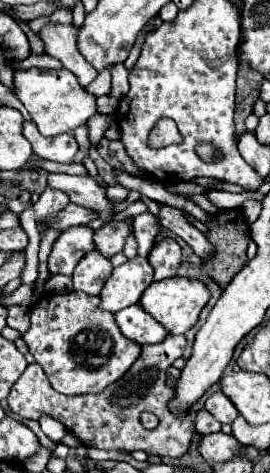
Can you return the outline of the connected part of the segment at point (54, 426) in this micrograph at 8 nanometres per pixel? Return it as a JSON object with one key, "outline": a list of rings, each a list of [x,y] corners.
{"outline":[[[41,415],[39,423],[41,423],[43,433],[45,433],[51,441],[55,441],[55,443],[59,443],[59,441],[67,435],[67,427],[65,427],[61,421],[53,419],[51,415]]]}

